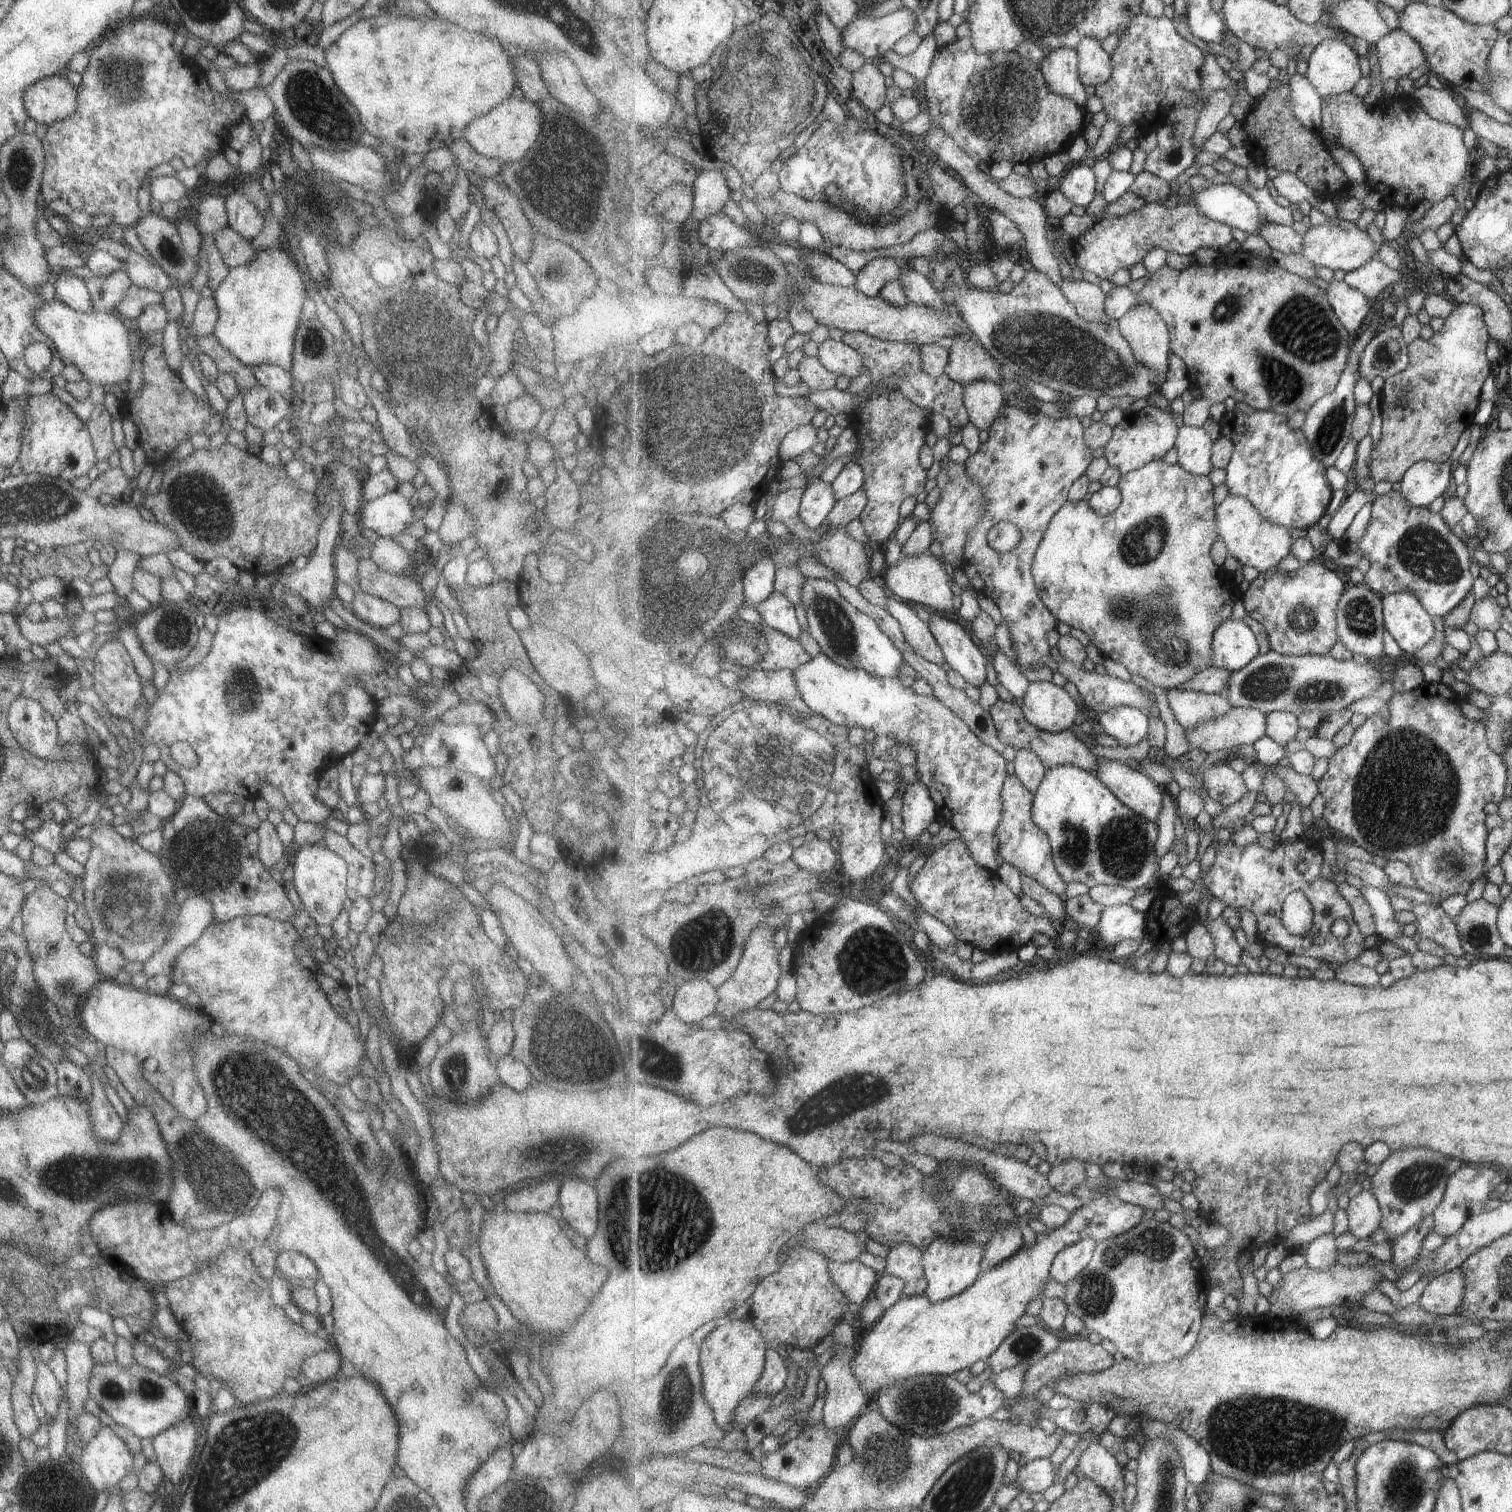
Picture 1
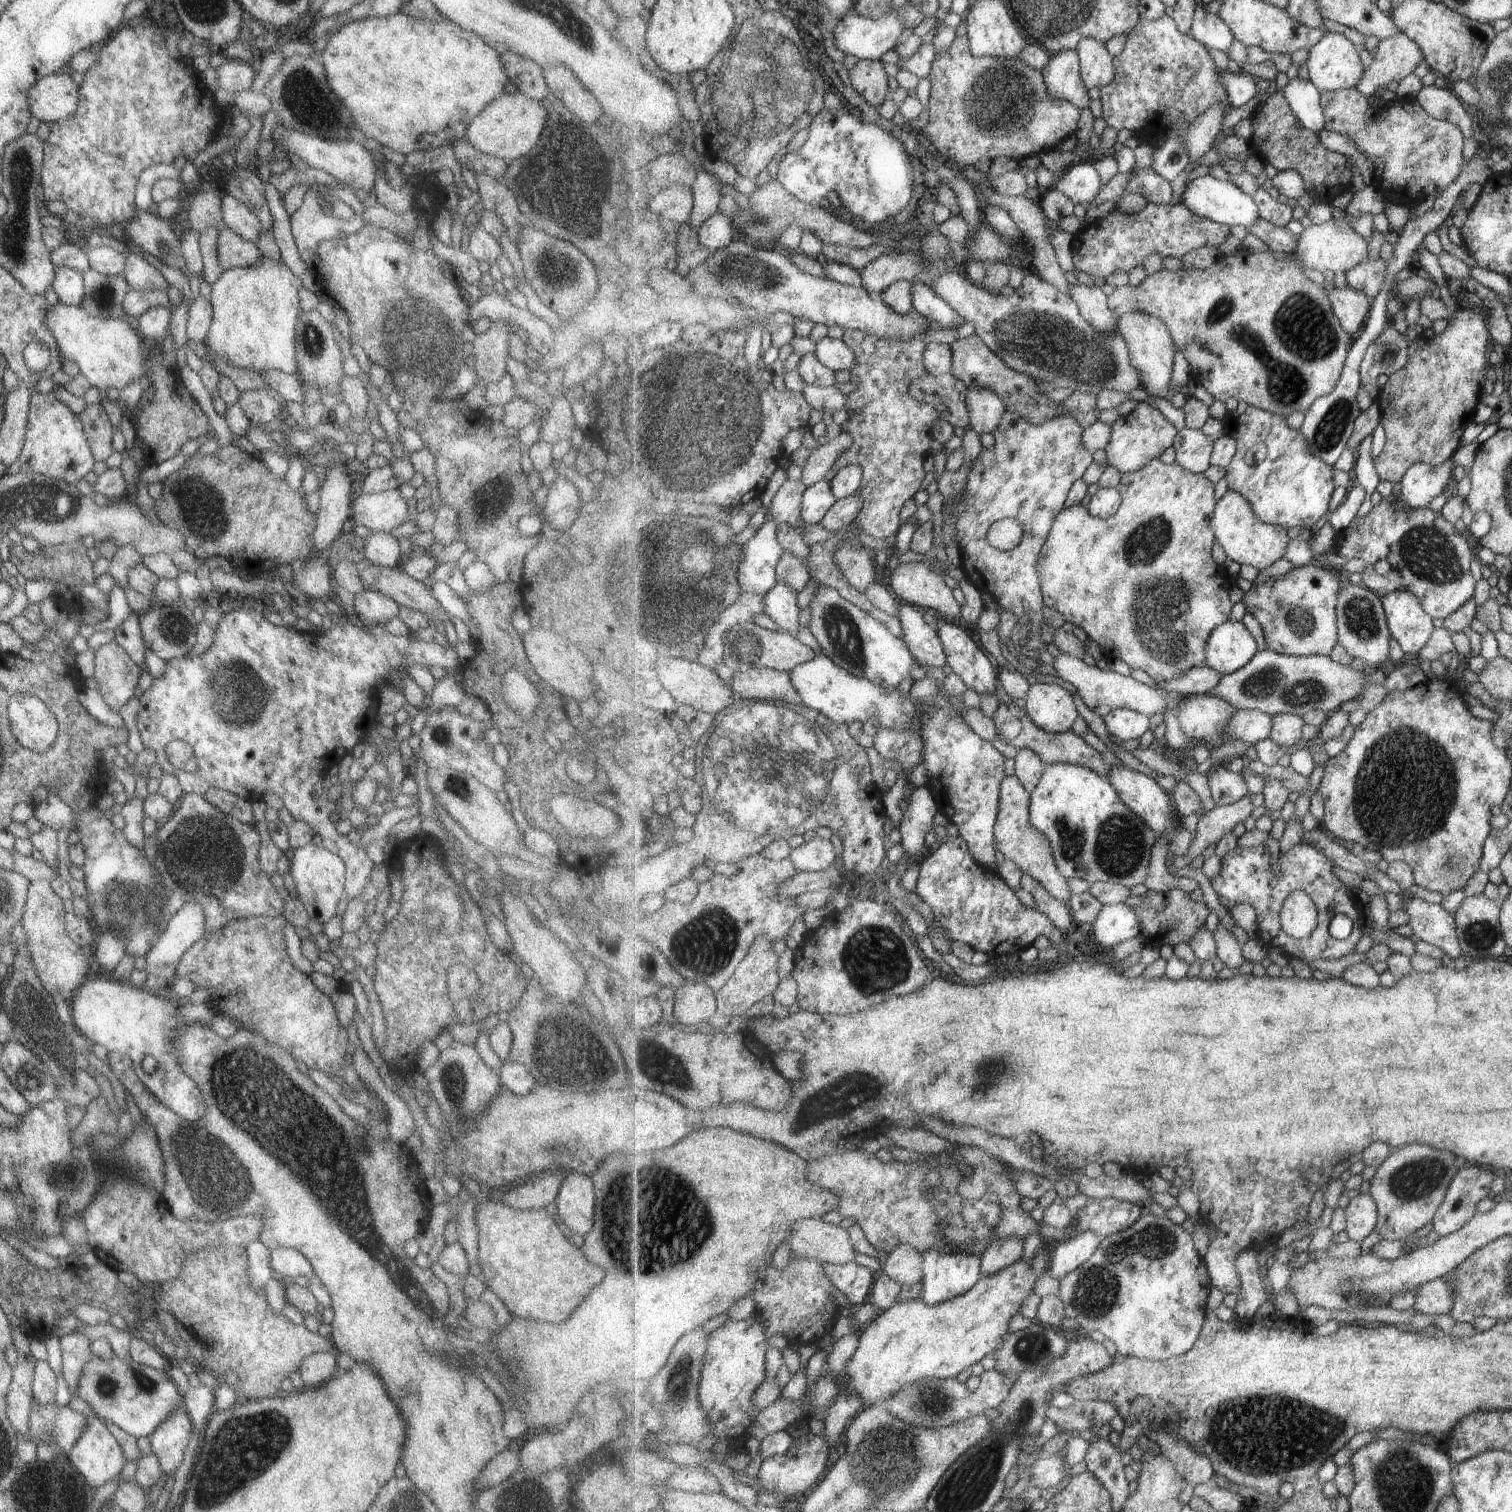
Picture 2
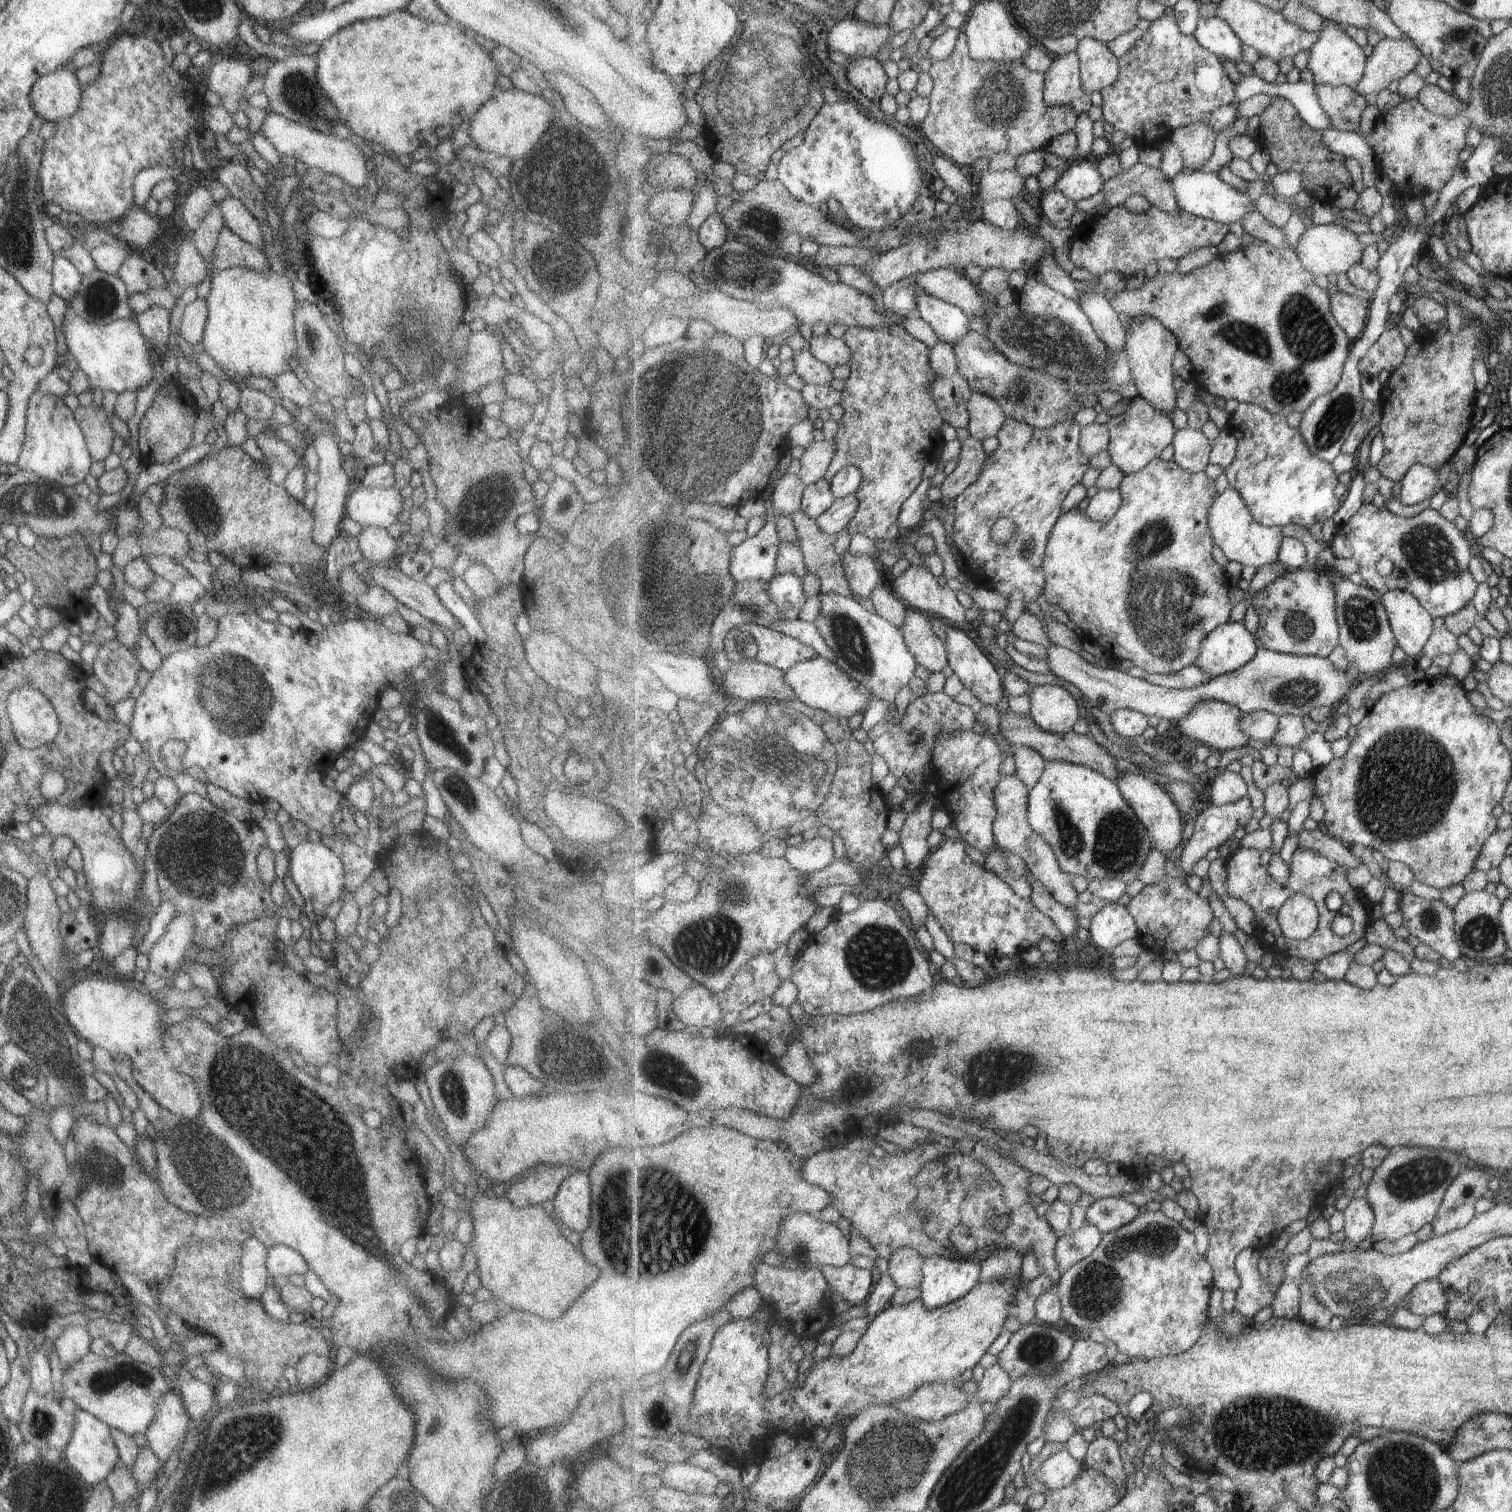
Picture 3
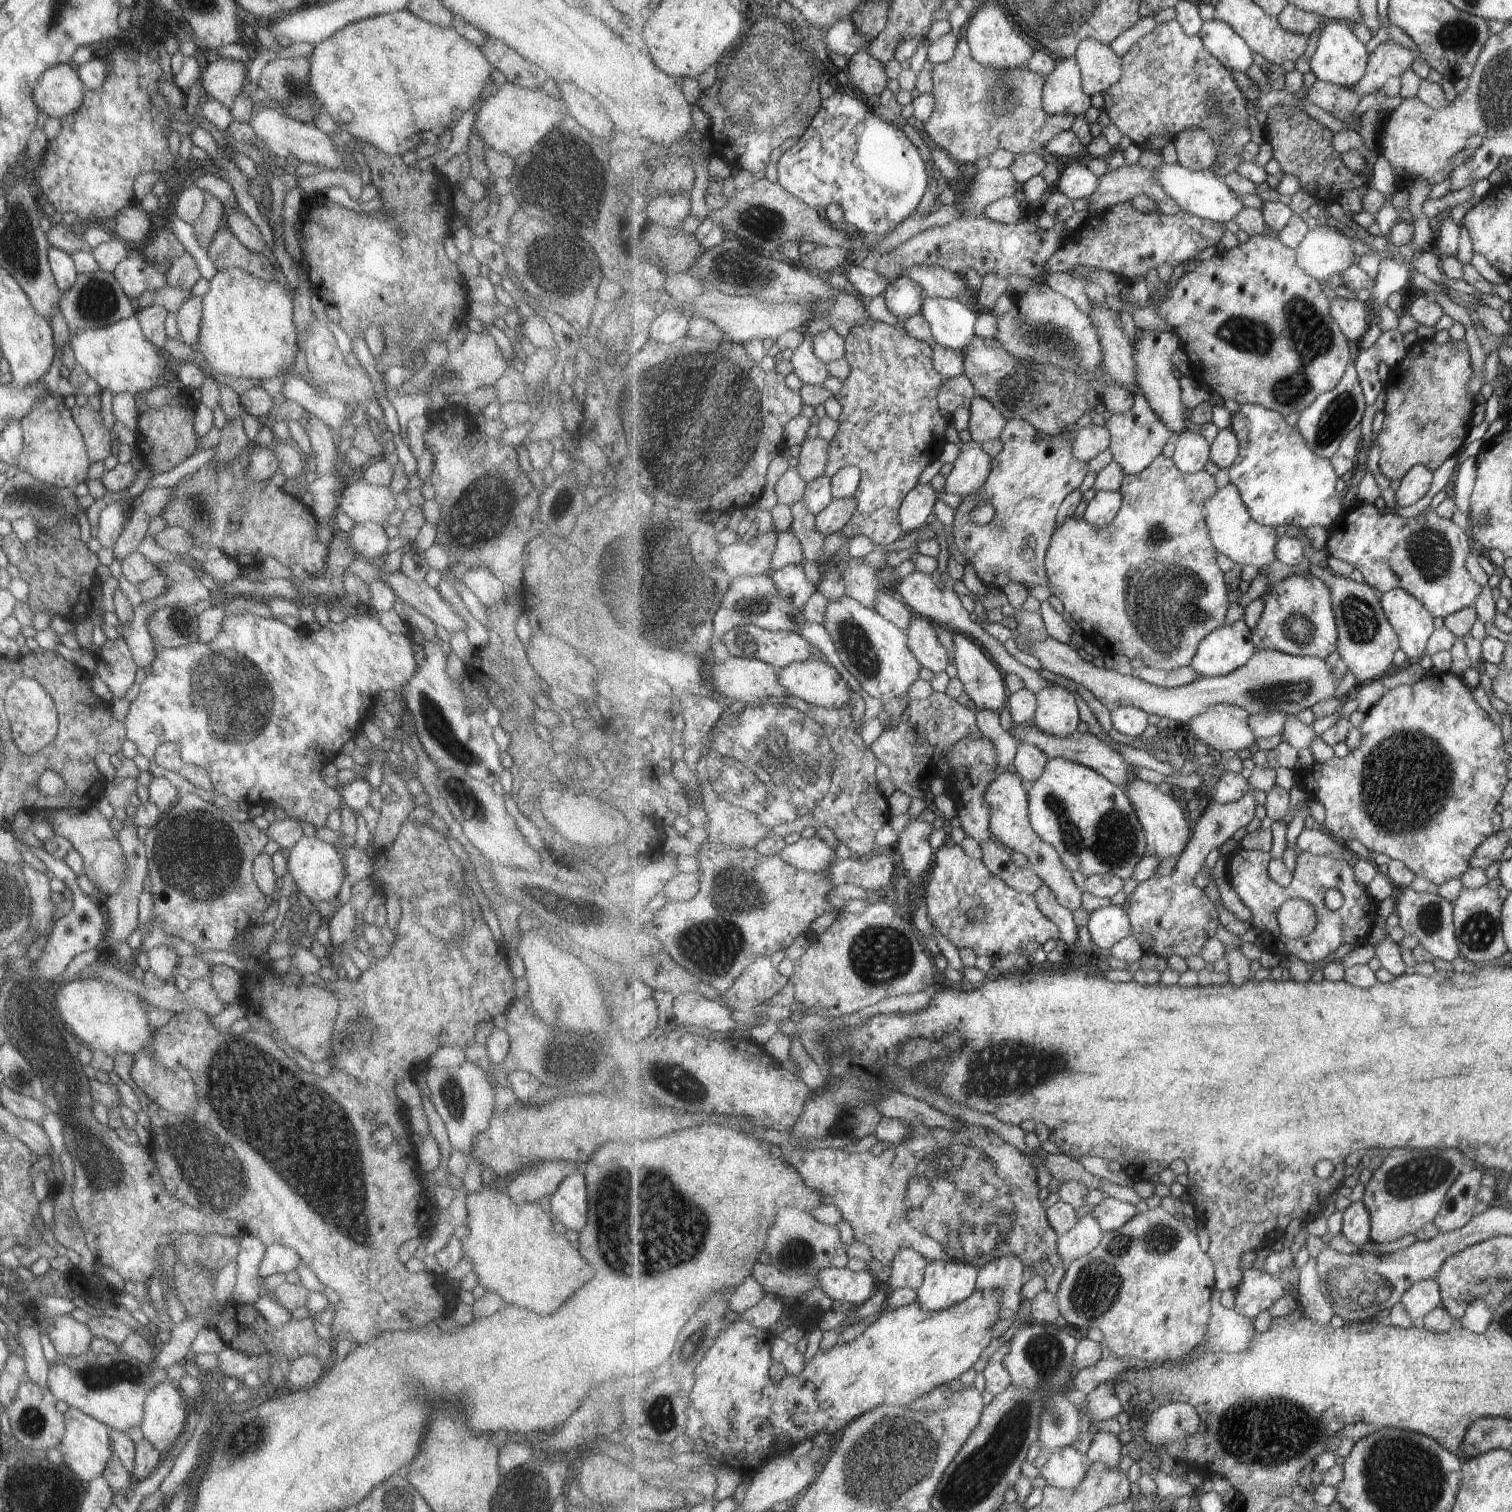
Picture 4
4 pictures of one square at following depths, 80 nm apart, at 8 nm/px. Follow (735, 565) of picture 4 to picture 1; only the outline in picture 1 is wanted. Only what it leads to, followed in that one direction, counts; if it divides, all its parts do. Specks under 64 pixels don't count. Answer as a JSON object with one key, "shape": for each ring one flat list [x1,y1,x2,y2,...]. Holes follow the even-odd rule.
{"shape":[[764,550,764,555,746,572,744,578,747,604,761,604,775,592,777,569,773,557,768,550]]}

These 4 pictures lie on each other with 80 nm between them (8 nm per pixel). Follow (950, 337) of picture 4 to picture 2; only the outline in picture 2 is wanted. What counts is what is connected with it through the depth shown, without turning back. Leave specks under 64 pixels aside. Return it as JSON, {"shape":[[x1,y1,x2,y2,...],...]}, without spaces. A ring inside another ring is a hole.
{"shape":[[922,278,913,281,912,299,917,312,925,315,937,329,956,328,963,324,960,314]]}

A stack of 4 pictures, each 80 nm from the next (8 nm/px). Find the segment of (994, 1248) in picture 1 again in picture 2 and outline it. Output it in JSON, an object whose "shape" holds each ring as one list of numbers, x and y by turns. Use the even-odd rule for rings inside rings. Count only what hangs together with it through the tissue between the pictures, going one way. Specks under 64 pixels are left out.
{"shape":[[1007,1237,995,1239,982,1254,982,1274,992,1275,1023,1258,1023,1239]]}

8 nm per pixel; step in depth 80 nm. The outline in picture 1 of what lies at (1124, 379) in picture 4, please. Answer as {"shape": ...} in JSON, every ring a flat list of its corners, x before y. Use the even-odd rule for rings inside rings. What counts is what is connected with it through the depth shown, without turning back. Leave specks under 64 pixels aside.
{"shape":[[1070,272,1063,276,1060,282,1063,294,1078,309,1079,316,1088,321,1107,322,1110,317,1106,313,1107,294,1099,285,1086,282,1083,279,1074,280]]}

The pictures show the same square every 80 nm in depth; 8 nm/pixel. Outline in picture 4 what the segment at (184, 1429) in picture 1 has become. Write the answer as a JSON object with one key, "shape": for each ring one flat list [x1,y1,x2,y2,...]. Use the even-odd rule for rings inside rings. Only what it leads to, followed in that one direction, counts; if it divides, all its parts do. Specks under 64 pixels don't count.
{"shape":[[171,1381,158,1382,147,1393,140,1431,159,1454,165,1455,183,1432,187,1408,180,1390]]}

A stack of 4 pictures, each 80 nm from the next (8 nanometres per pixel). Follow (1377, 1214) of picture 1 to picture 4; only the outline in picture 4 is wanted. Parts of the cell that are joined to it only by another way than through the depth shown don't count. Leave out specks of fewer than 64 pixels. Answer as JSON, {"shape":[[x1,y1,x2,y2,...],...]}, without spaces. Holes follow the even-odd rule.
{"shape":[[1363,1201,1352,1202,1344,1211,1342,1234,1357,1246,1365,1245,1370,1240,1372,1216]]}

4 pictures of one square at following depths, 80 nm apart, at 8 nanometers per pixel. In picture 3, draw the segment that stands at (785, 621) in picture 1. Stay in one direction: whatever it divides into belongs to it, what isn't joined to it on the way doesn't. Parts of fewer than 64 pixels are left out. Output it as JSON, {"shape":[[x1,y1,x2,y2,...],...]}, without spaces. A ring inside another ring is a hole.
{"shape":[[778,573,768,586,770,599,778,607,781,619,795,620,805,606,805,592,802,580,793,573]]}

